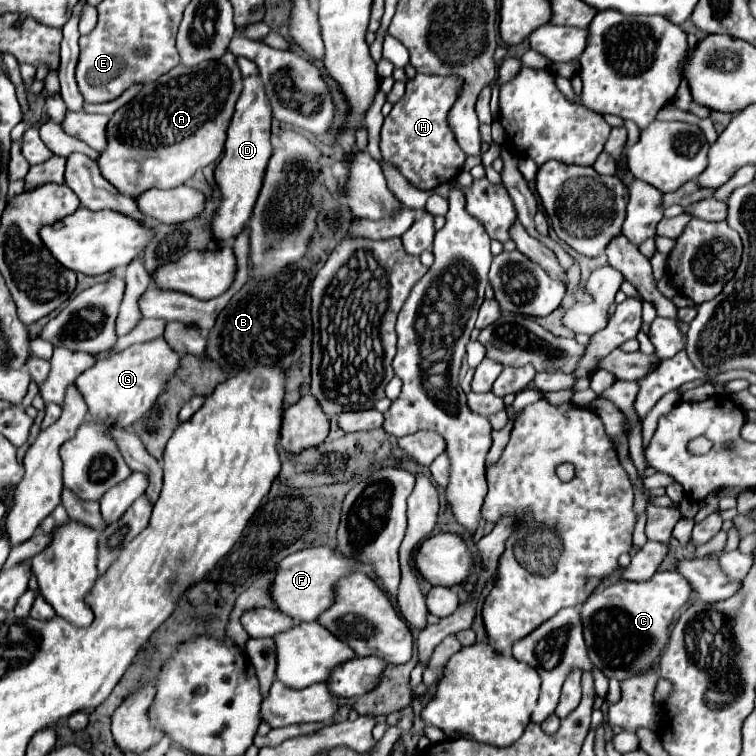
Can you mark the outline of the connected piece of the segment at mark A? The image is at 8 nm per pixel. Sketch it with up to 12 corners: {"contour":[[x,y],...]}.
{"contour":[[232,53],[178,65],[112,115],[102,175],[134,199],[220,157]]}

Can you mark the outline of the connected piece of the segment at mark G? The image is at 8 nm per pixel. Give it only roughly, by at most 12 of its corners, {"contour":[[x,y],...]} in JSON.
{"contour":[[164,337],[134,343],[76,379],[90,417],[126,429],[178,367]]}

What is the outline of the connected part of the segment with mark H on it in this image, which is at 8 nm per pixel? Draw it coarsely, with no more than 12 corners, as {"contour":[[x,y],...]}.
{"contour":[[418,73],[382,125],[382,159],[430,191],[464,151],[446,115],[462,79]]}

